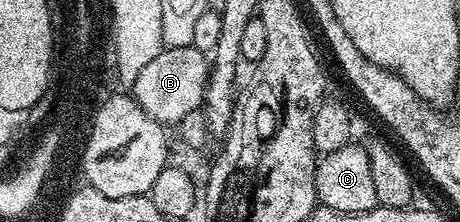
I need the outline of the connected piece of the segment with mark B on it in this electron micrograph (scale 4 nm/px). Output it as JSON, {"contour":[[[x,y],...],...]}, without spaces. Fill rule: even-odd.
{"contour":[[[192,46],[184,48],[163,48],[154,60],[149,61],[140,71],[132,85],[132,97],[138,101],[140,108],[148,112],[157,122],[178,124],[188,116],[188,112],[203,105],[206,80],[211,63],[207,55]]]}

